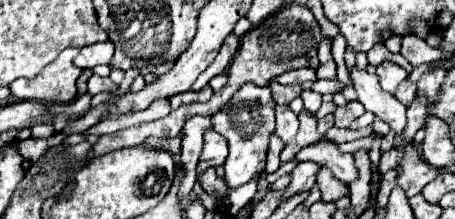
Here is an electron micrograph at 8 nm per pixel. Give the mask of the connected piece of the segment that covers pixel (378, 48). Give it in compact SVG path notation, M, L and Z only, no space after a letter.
M377 43L377 45L367 53L369 65L379 65L379 63L383 63L385 59L391 59L391 55L393 55L393 53L389 53L383 43Z

